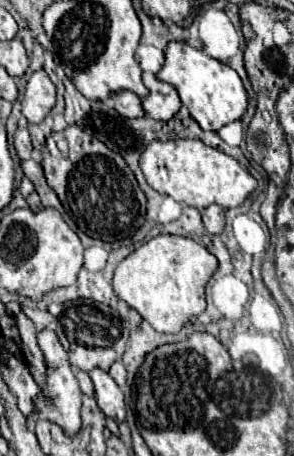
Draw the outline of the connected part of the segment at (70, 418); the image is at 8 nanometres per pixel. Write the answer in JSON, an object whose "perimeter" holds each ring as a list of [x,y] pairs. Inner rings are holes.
{"perimeter":[[[43,329],[39,335],[37,335],[37,343],[43,351],[43,357],[45,357],[45,363],[47,363],[47,383],[45,387],[39,391],[39,395],[35,397],[35,411],[31,413],[31,419],[47,419],[47,421],[53,421],[55,425],[59,425],[63,429],[65,435],[77,435],[79,429],[81,429],[81,417],[79,417],[79,409],[81,409],[81,389],[79,389],[79,383],[71,371],[71,365],[69,365],[69,355],[67,351],[63,349],[63,345],[59,343],[57,335],[49,329]]]}

